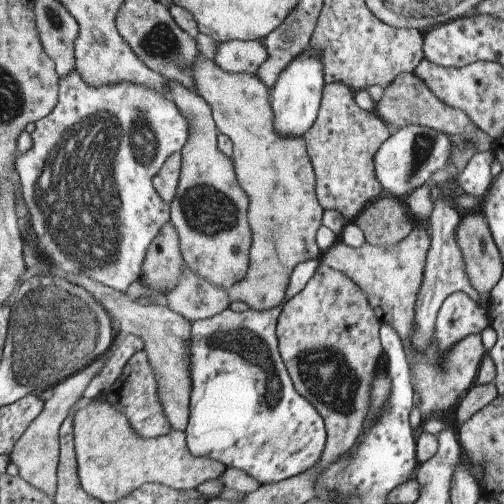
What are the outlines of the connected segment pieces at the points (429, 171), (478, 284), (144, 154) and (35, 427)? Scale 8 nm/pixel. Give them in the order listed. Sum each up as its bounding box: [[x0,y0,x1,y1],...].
[[374,125,453,200],[457,212,503,294],[15,68,191,294],[10,353,109,499]]

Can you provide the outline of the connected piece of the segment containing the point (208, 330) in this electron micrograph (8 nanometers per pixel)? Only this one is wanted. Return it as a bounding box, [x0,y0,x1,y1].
[184,303,327,485]

